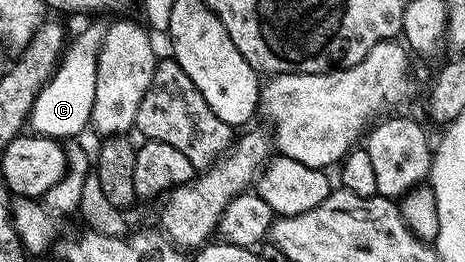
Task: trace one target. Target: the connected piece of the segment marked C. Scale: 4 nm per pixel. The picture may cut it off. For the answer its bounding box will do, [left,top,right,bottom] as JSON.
[28,23,109,137]

